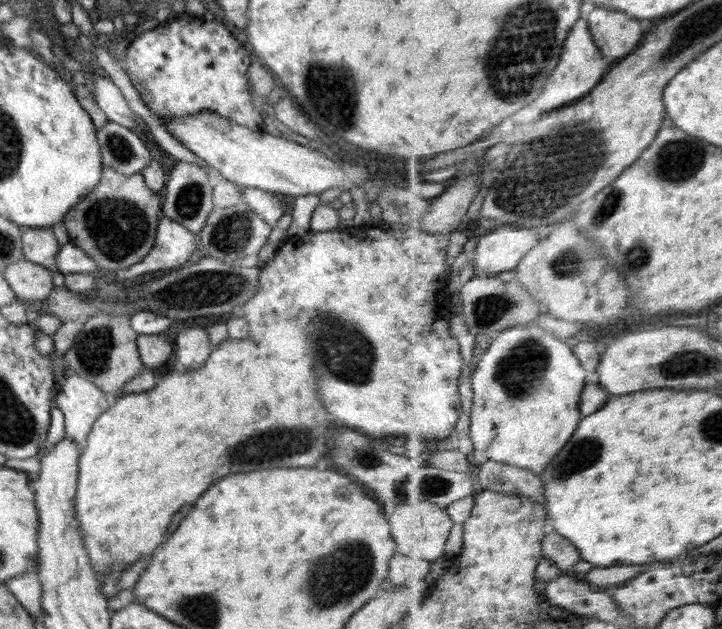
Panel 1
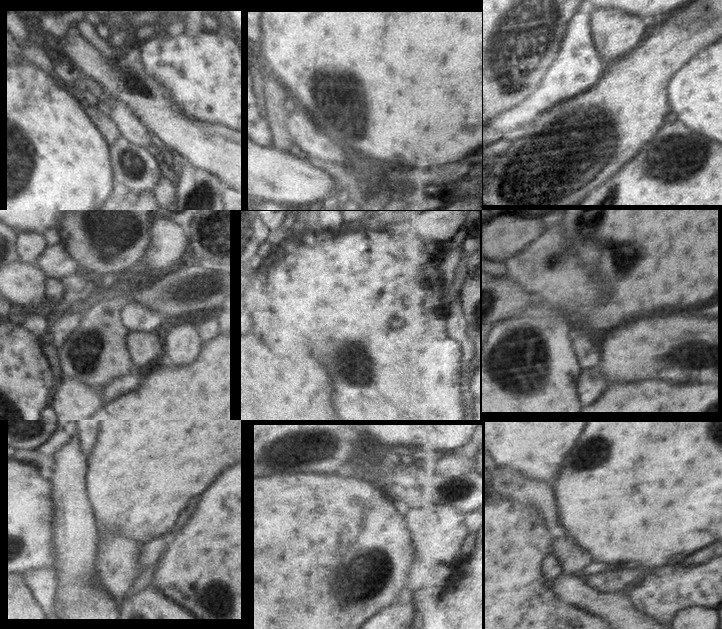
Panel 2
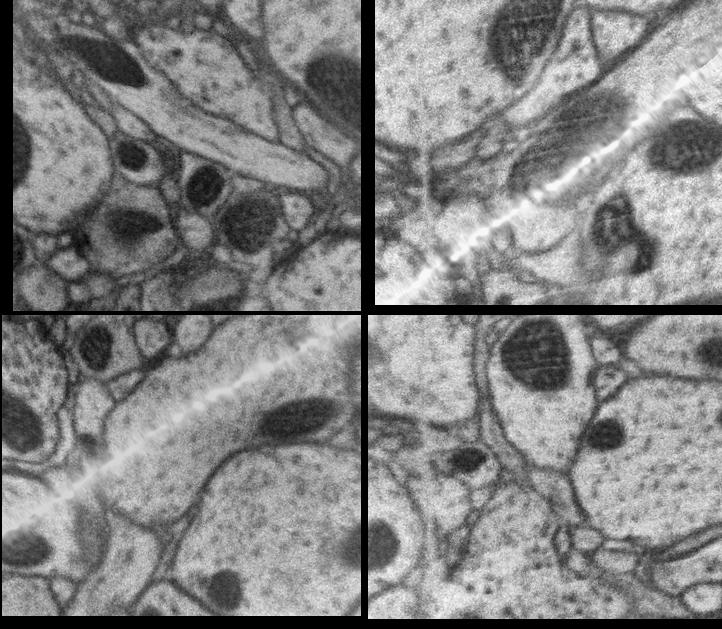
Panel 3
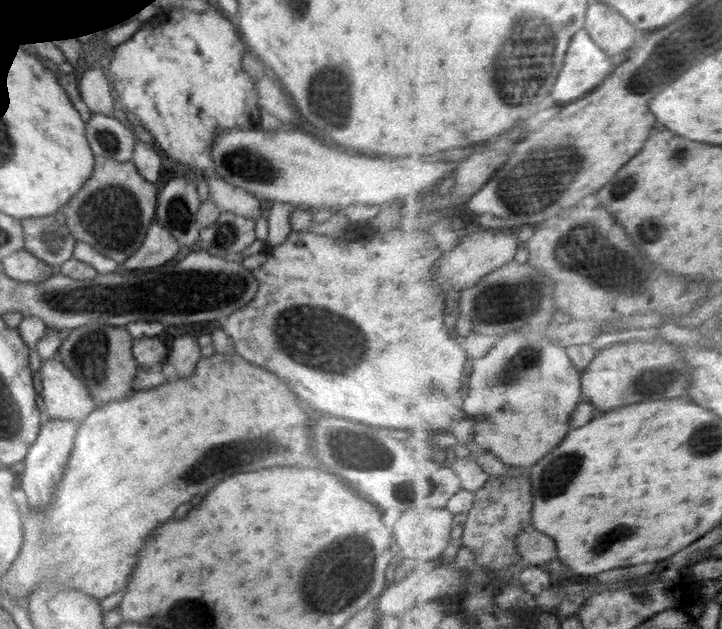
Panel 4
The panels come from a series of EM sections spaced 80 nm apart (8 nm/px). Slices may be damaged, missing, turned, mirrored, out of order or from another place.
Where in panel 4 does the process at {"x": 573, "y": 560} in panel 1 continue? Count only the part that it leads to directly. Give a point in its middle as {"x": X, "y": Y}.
{"x": 535, "y": 547}

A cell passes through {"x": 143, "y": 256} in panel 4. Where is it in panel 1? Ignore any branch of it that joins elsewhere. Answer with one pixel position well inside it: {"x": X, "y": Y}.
{"x": 174, "y": 246}

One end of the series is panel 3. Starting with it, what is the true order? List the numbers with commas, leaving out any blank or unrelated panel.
3, 2, 1, 4

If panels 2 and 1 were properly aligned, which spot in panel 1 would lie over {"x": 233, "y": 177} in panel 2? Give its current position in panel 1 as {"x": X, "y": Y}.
{"x": 226, "y": 166}

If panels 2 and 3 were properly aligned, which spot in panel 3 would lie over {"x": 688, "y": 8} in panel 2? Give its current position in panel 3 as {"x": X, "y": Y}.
{"x": 689, "y": 4}

